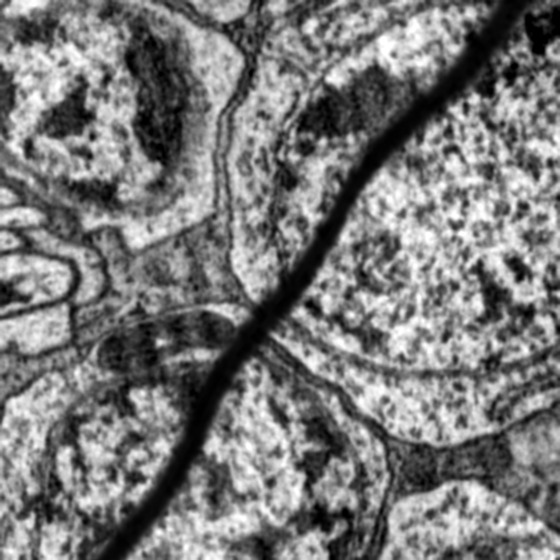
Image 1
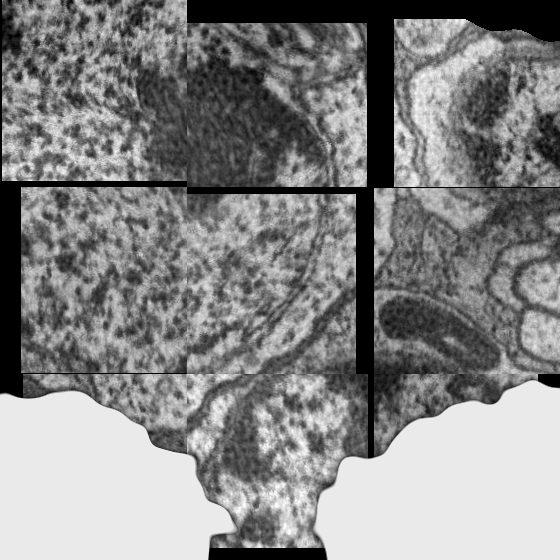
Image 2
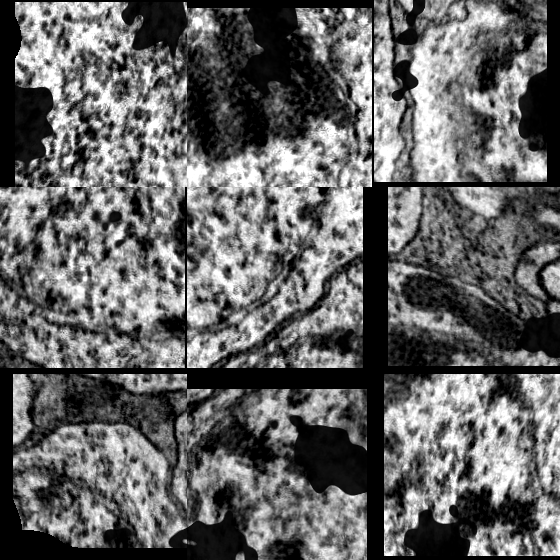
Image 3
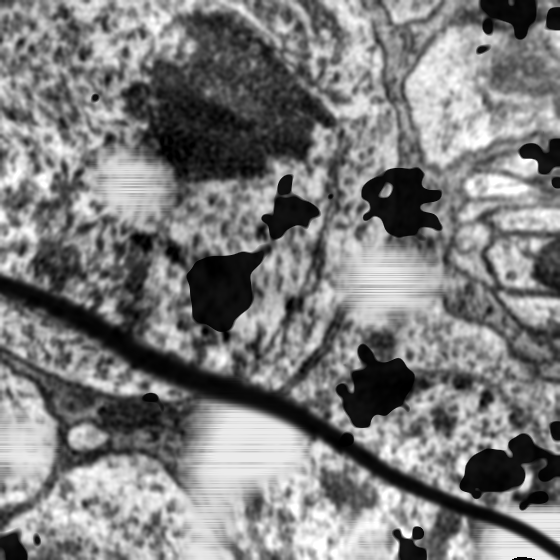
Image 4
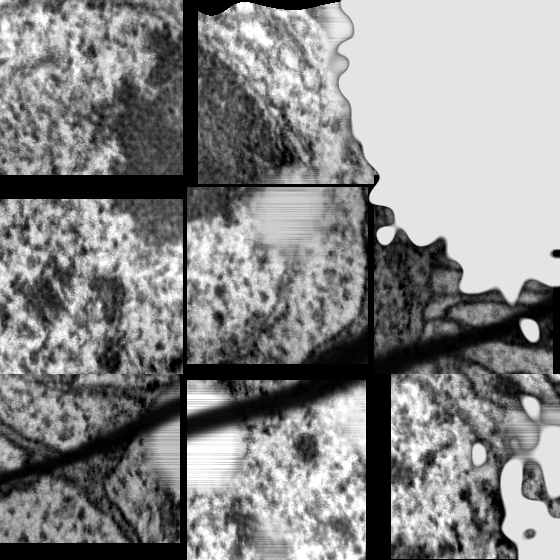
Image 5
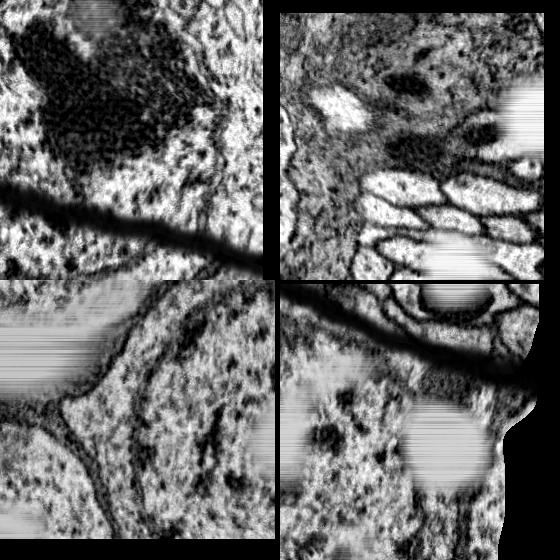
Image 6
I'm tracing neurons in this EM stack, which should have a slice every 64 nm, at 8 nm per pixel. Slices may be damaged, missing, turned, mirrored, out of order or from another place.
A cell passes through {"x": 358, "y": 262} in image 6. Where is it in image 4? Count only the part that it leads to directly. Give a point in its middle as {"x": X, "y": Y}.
{"x": 468, "y": 248}

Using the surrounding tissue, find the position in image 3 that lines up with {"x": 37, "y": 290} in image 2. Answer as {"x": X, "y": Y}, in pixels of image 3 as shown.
{"x": 18, "y": 227}

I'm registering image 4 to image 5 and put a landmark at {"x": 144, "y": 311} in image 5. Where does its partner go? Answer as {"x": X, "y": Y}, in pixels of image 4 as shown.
{"x": 177, "y": 265}

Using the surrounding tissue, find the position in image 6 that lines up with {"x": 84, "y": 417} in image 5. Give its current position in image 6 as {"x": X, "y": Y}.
{"x": 34, "y": 296}

